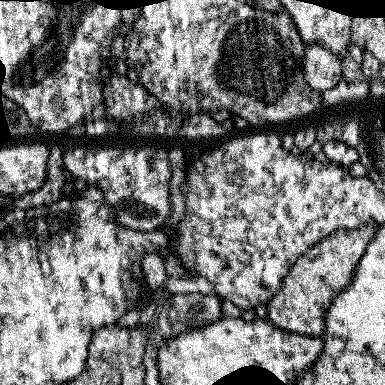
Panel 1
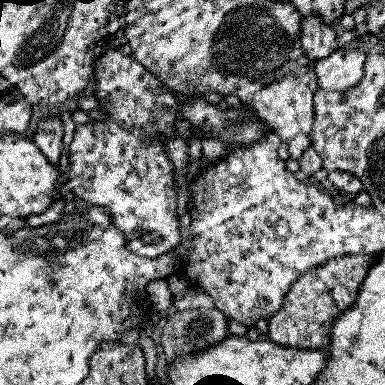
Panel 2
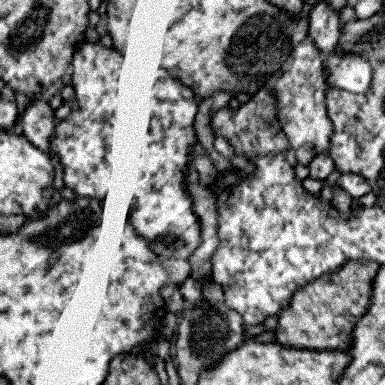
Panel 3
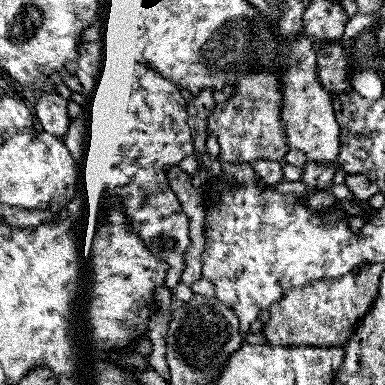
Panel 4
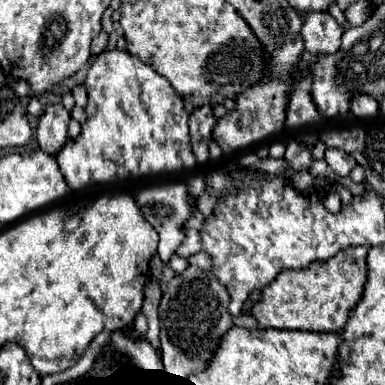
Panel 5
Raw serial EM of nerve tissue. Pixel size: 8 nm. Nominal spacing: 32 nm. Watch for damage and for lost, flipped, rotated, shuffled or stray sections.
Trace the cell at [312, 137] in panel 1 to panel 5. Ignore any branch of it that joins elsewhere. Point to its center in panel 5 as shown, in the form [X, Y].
[298, 159]

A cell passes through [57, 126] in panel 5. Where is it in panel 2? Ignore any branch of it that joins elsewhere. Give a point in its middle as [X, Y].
[49, 138]

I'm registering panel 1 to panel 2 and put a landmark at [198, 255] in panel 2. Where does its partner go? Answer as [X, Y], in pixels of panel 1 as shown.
[195, 237]

